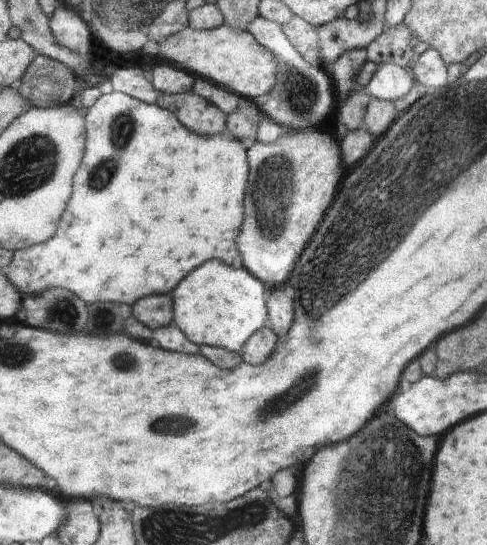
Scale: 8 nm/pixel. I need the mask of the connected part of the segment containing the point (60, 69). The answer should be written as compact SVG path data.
M39 54L21 84L19 91L42 107L68 104L74 97L77 75L61 61Z

